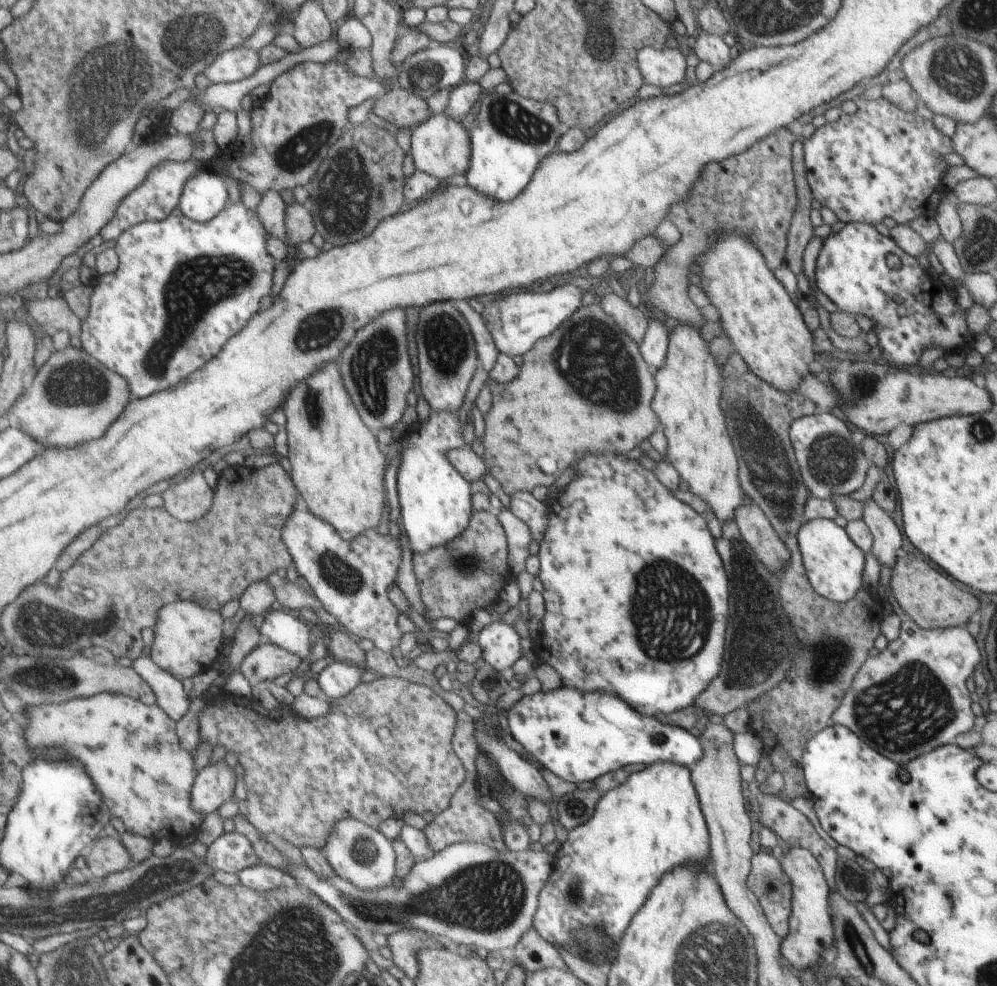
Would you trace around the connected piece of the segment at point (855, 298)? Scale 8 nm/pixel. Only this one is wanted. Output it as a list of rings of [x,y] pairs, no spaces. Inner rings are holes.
[[[845,223],[836,234],[829,235],[825,240],[823,240],[815,262],[814,280],[816,288],[825,294],[825,296],[827,296],[833,304],[835,304],[837,310],[851,315],[861,314],[861,316],[869,318],[869,320],[874,323],[870,330],[875,332],[875,336],[877,338],[876,344],[879,344],[879,348],[881,348],[880,356],[883,356],[881,360],[885,361],[889,365],[894,365],[895,368],[903,367],[907,368],[907,370],[914,369],[919,360],[919,356],[921,356],[921,352],[923,352],[923,350],[927,350],[927,348],[933,348],[933,346],[941,346],[944,348],[945,351],[943,357],[947,354],[947,352],[953,353],[954,351],[963,351],[963,356],[965,356],[965,354],[972,349],[969,344],[969,342],[971,342],[972,334],[967,328],[967,325],[965,325],[965,309],[962,310],[959,306],[957,306],[955,303],[955,296],[950,292],[950,290],[941,285],[937,279],[937,276],[935,276],[930,270],[921,268],[921,266],[917,264],[915,257],[909,256],[906,252],[903,252],[903,250],[901,250],[901,248],[893,242],[893,239],[890,236],[883,236],[877,233],[871,225],[865,223]],[[887,254],[895,254],[895,256],[899,258],[899,268],[891,269],[887,267],[887,264],[885,263]]]

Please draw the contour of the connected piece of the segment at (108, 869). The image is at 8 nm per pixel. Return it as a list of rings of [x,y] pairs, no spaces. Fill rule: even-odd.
[[[105,835],[90,850],[86,861],[94,877],[99,879],[119,874],[134,864],[130,850],[127,850],[123,842],[119,838]]]

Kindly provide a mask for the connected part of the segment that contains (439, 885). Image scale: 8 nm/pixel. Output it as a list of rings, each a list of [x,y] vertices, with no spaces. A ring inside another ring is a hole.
[[[478,842],[455,843],[434,852],[431,858],[416,860],[403,886],[385,887],[378,891],[359,890],[348,880],[337,874],[331,879],[322,879],[305,866],[290,865],[291,881],[317,893],[329,906],[342,914],[344,920],[354,926],[362,935],[383,934],[387,936],[411,927],[439,938],[448,938],[455,944],[477,946],[487,951],[515,946],[524,930],[533,924],[533,916],[538,906],[539,890],[550,878],[551,855],[545,849],[530,847],[524,851],[498,851]]]

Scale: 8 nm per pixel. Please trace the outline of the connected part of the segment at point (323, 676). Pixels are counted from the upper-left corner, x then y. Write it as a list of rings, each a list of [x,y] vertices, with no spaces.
[[[335,659],[319,672],[317,679],[324,690],[323,694],[334,701],[345,698],[361,683],[361,674],[365,670],[352,662]]]

